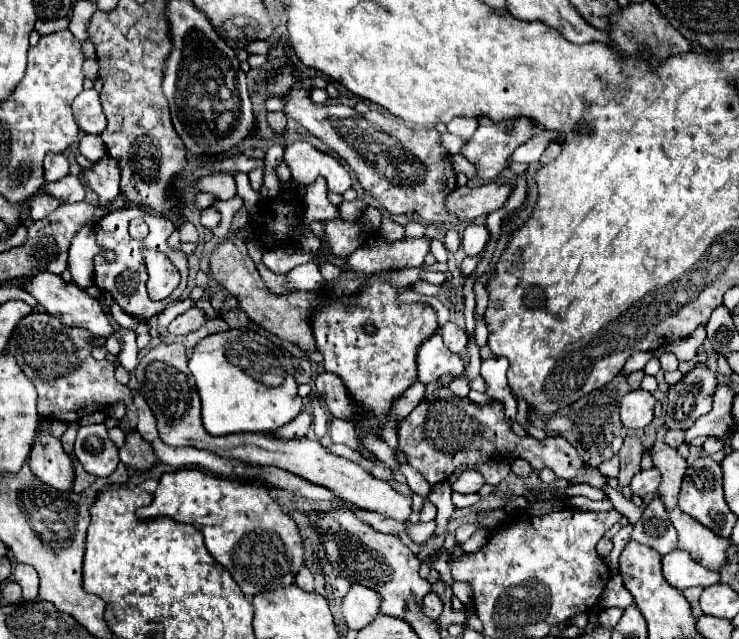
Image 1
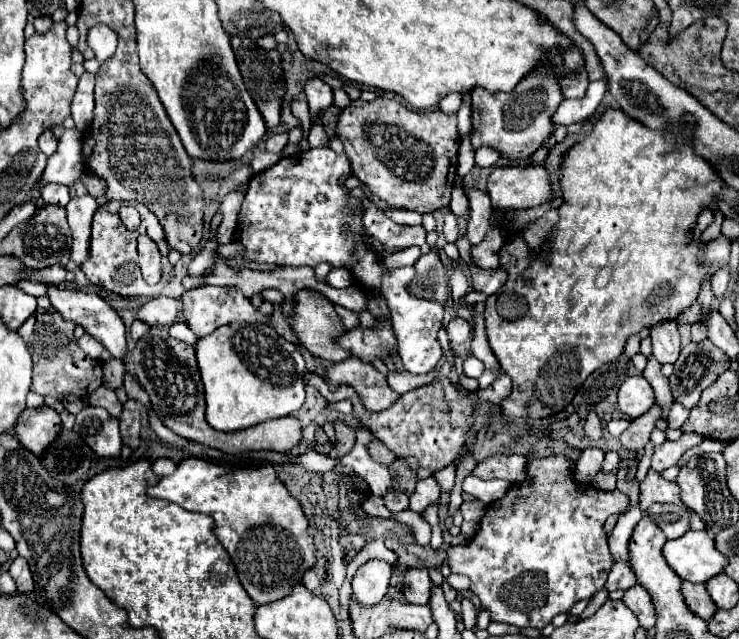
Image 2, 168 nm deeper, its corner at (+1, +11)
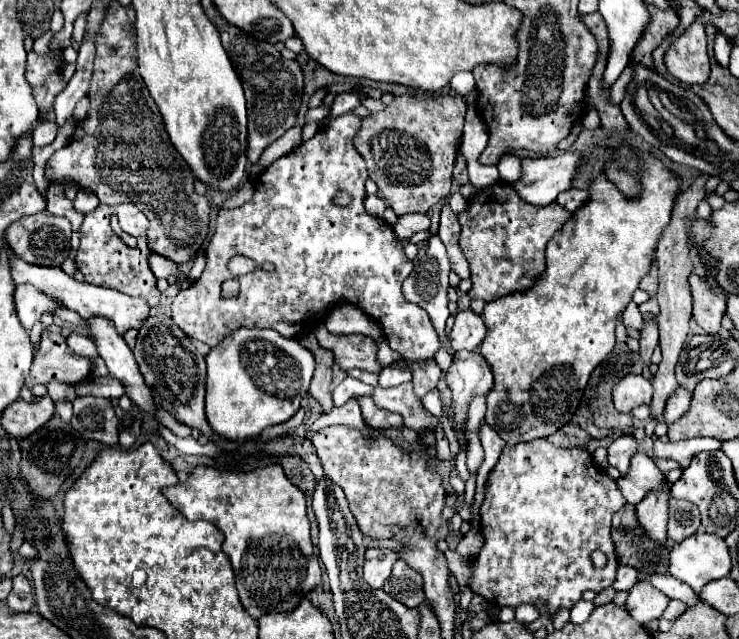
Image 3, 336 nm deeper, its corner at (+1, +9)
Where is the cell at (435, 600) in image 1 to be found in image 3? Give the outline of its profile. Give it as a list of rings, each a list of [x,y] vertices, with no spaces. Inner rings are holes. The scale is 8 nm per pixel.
[[[397,560],[397,564],[393,566],[391,578],[383,586],[383,590],[387,590],[391,598],[403,602],[407,608],[417,608],[419,602],[425,600],[421,574],[407,566],[407,562],[403,560]]]

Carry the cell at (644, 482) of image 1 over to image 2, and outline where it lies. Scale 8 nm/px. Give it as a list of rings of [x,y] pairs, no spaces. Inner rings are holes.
[[[683,434],[679,440],[675,442],[665,442],[661,446],[655,448],[655,454],[653,454],[653,462],[651,462],[651,468],[657,470],[657,472],[663,472],[665,468],[669,466],[675,466],[677,460],[693,446],[701,444],[703,442],[703,436],[699,434]]]

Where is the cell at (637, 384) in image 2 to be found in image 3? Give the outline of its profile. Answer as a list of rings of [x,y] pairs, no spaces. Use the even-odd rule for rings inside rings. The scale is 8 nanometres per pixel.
[[[627,374],[613,388],[613,404],[619,412],[629,414],[641,404],[649,404],[653,398],[653,386],[643,376]]]

